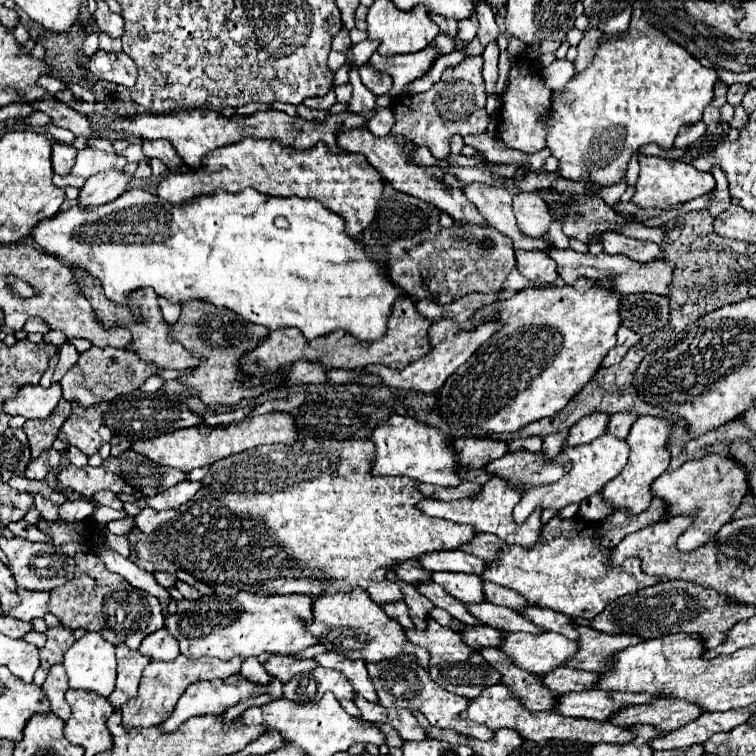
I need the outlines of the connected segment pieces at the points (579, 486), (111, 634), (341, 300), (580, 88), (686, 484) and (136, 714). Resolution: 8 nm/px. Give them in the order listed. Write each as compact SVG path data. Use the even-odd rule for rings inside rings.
M603 434L601 438L589 442L589 444L583 444L583 446L573 446L573 448L565 448L557 458L555 462L557 464L567 464L571 462L573 468L563 476L559 478L557 482L551 482L551 484L543 484L543 486L537 486L535 490L529 490L523 500L515 506L513 510L513 518L515 522L523 522L535 508L565 508L567 504L573 504L573 502L581 502L585 498L589 498L591 494L595 492L601 492L603 486L613 480L627 464L627 456L629 456L629 446L625 440L619 440L615 436L609 436L609 434Z
M79 552L75 556L75 562L77 566L73 580L61 588L51 590L49 610L61 620L63 626L71 630L83 628L89 632L97 632L113 646L127 644L131 650L137 650L145 636L163 628L165 618L157 598L153 598L151 608L151 594L135 590L125 578L119 578L119 574L109 572L103 562L99 562L99 556L91 552Z
M133 188L133 190L127 190L125 194L121 194L117 200L107 202L103 206L89 206L87 208L87 206L75 204L65 212L57 212L53 218L47 218L47 220L39 222L31 230L31 236L41 246L41 250L45 250L47 254L65 260L69 266L79 266L81 270L85 270L87 274L97 278L101 282L101 288L103 288L105 296L111 302L115 302L117 306L127 306L131 310L131 314L135 314L135 316L139 316L139 306L127 304L127 298L135 290L153 288L157 296L169 300L171 304L185 304L189 300L211 302L215 306L225 306L225 308L237 312L247 322L267 326L269 330L279 330L279 328L289 328L289 326L299 328L307 340L313 340L317 336L325 336L329 332L335 332L335 330L343 328L349 334L353 334L357 340L375 342L385 334L387 318L391 314L393 302L397 300L399 294L403 294L403 290L397 284L393 284L391 278L385 274L383 264L377 264L363 244L357 244L353 238L347 238L345 220L339 214L331 212L329 208L323 208L323 204L317 202L317 200L265 196L265 194L259 194L257 190L251 190L251 188L241 190L239 194L229 194L229 192L219 192L217 190L215 194L209 194L207 198L195 198L195 202L185 202L183 206L169 206L169 202L163 202L159 196L155 196L151 192L145 192L145 190Z
M635 4L629 28L623 34L599 40L591 66L575 74L561 90L553 92L551 110L543 118L547 128L545 146L559 160L563 178L611 186L625 178L627 162L641 146L653 142L663 150L671 150L679 130L701 120L703 108L713 100L715 82L717 72L713 68L701 66L685 48L651 28L643 18L641 4Z
M709 454L701 460L685 462L675 472L665 472L653 482L653 494L667 504L671 516L693 516L695 524L677 540L681 552L695 550L715 538L723 524L727 524L733 512L741 506L749 494L749 468L733 458L721 454ZM733 506L733 508L731 508Z
M177 656L171 662L149 662L149 666L143 670L143 678L139 684L139 692L133 700L129 700L121 710L123 710L123 726L125 728L149 728L161 724L175 708L177 700L181 694L187 690L189 684L199 682L199 680L215 680L215 678L229 678L241 670L243 658L231 658L227 662L217 660L217 658L187 658L187 656Z

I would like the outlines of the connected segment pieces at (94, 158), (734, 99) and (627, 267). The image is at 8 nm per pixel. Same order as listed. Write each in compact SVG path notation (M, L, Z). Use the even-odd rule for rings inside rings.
M83 148L77 154L77 162L75 162L75 168L71 170L71 174L81 176L81 178L89 178L89 176L99 174L109 168L123 170L125 164L127 164L127 160L121 154L109 154L109 152L95 150L95 148Z
M733 84L733 86L729 88L729 92L727 92L727 102L729 102L731 106L739 106L739 104L741 104L741 100L743 100L743 96L745 96L745 92L747 92L749 88L751 88L751 86Z
M551 248L547 252L555 262L557 262L557 272L559 276L565 280L565 284L573 284L577 278L585 276L591 278L595 282L605 282L605 280L613 280L615 282L615 290L619 294L637 294L637 292L651 292L651 294L661 294L667 296L669 288L671 288L671 276L675 270L675 264L669 260L651 260L651 262L635 262L627 256L611 256L611 254L579 254L573 252L571 248L567 250L559 250L559 248Z

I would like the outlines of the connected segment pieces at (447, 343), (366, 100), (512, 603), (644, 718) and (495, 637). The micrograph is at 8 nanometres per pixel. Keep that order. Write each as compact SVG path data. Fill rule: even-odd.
M441 318L439 322L433 322L433 326L429 328L429 342L433 348L425 358L405 366L403 370L389 370L387 366L369 366L365 370L371 374L381 374L385 386L403 388L403 390L419 390L425 394L437 392L443 386L443 382L457 370L457 366L467 362L471 358L471 354L499 330L499 324L501 324L499 320L493 320L493 322L485 322L485 324L477 326L475 330L463 332L463 330L459 330L459 324L455 320Z
M355 66L355 68L349 71L349 82L353 84L353 96L351 96L351 100L349 100L351 112L359 114L359 112L373 110L377 96L375 96L371 90L367 90L367 88L363 86L363 82L361 82L359 76L359 66Z
M483 582L483 590L485 590L487 602L491 602L491 604L507 606L507 608L511 608L511 610L523 610L523 608L531 606L521 594L515 594L515 590L507 590L507 588L499 586L499 584Z
M653 700L647 706L633 706L627 708L625 714L623 710L619 716L615 716L611 722L621 724L621 726L633 726L633 724L653 724L663 730L675 730L685 726L685 722L695 720L699 714L703 714L701 706L685 700Z
M465 626L461 636L467 640L467 644L471 644L473 650L481 650L483 646L499 648L499 638L503 638L503 632L491 626Z

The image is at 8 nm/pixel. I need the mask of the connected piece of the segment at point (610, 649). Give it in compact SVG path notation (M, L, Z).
M577 626L579 632L579 652L567 662L571 668L579 670L603 670L603 662L615 658L619 650L627 646L635 646L643 642L643 638L635 638L633 634L603 634L599 630L591 630L589 626Z

